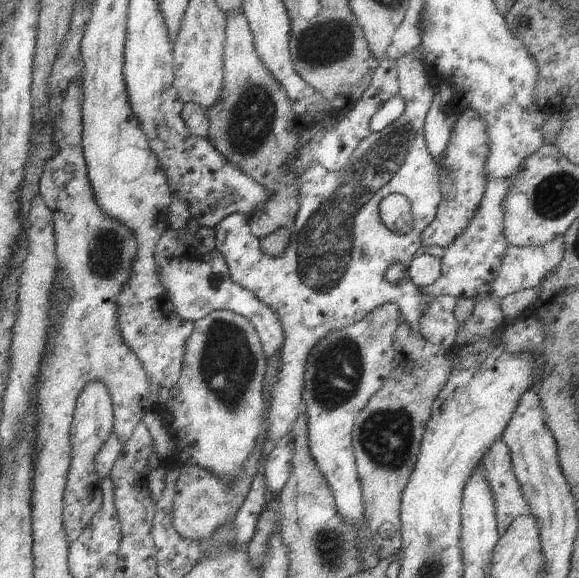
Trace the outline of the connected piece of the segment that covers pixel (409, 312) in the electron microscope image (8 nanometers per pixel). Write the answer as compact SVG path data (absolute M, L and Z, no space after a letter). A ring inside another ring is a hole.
M415 49L398 59L393 59L397 63L399 81L401 82L399 95L405 101L404 112L397 120L383 130L374 132L370 134L370 137L362 140L351 155L349 164L343 170L331 172L321 163L314 162L303 173L301 177L301 212L298 213L297 221L291 228L292 240L284 255L274 258L262 249L261 239L254 235L249 218L245 214L229 215L216 227L215 252L222 253L226 258L233 280L254 291L263 302L271 305L271 308L278 312L287 337L285 347L280 351L281 367L278 368L276 383L271 387L271 408L269 409L269 428L265 435L267 440L265 441L264 457L261 459L261 468L254 476L249 495L236 513L235 544L246 547L250 543L256 533L260 515L268 507L266 493L270 491L266 481L265 463L276 446L280 445L282 439L287 437L304 411L303 393L306 385L306 370L310 353L318 345L318 342L324 340L333 331L343 330L361 322L376 309L386 307L390 303L398 306L402 311L403 320L408 322L414 331L420 333L422 318L427 307L434 301L434 296L420 291L418 286L412 283L407 272L410 261L425 250L423 233L436 219L439 205L443 200L440 165L430 153L425 138L425 121L437 93L430 83L427 67L418 59ZM390 194L405 195L413 204L415 226L412 233L394 233L382 221L381 203ZM397 261L402 262L406 268L405 279L400 283L393 284L386 279L386 271Z

